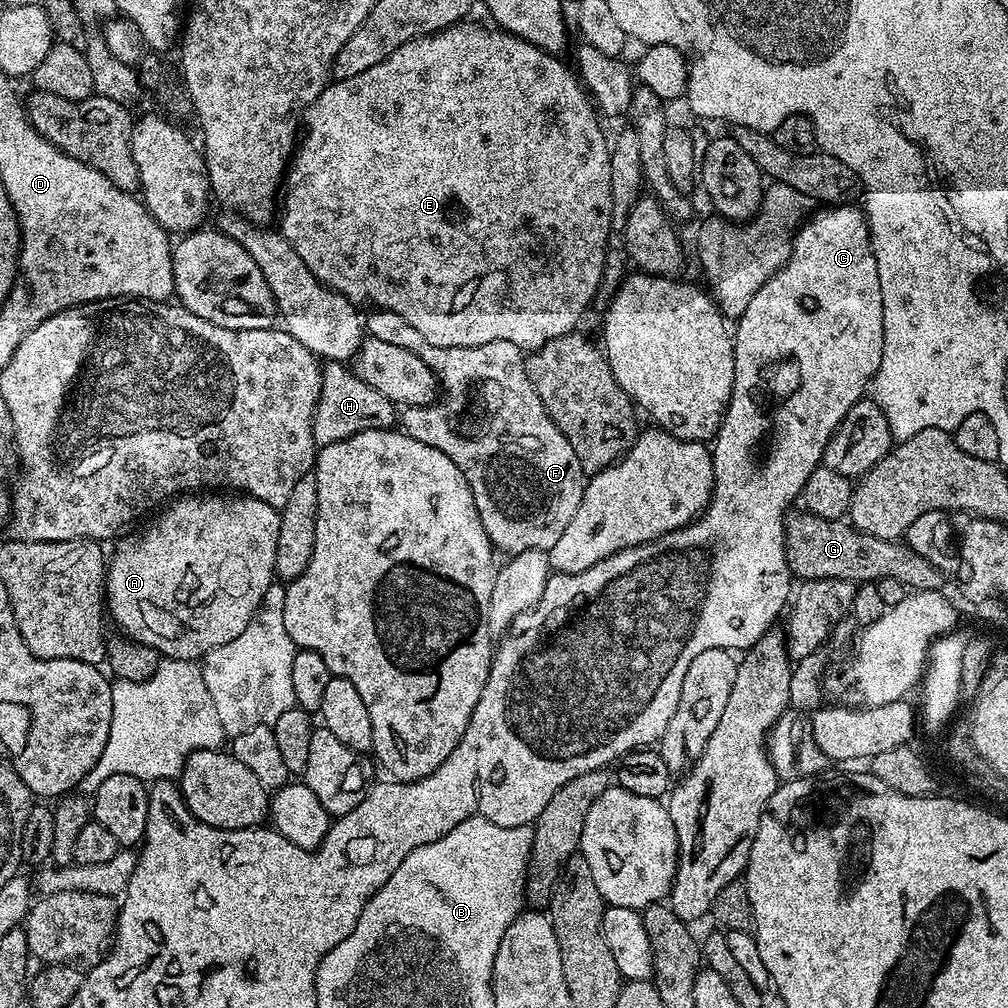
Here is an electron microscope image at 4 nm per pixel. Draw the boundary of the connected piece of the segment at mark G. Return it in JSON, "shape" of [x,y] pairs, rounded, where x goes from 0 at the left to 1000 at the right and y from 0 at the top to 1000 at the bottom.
{"shape":[[[793,507],[783,509],[779,515],[781,558],[791,574],[835,575],[848,579],[889,575],[906,586],[934,586],[938,582],[938,572],[914,551],[908,550],[900,539],[859,531],[838,515],[812,514],[804,507]]]}

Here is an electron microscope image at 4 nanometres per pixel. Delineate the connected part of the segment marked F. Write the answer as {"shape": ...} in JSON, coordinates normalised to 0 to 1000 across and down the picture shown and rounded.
{"shape":[[[369,308],[363,313],[363,329],[370,337],[391,339],[391,343],[399,343],[407,347],[407,351],[415,351],[415,355],[419,355],[419,359],[433,370],[436,384],[444,388],[432,401],[401,405],[399,425],[406,433],[415,435],[415,438],[423,438],[423,442],[438,446],[438,450],[442,450],[442,454],[462,470],[462,478],[466,478],[466,486],[470,490],[470,502],[474,502],[474,514],[478,514],[478,522],[489,545],[496,547],[497,544],[503,550],[511,550],[548,544],[573,507],[581,469],[573,458],[573,450],[569,450],[569,442],[562,438],[562,431],[558,431],[542,411],[542,403],[538,403],[538,395],[534,395],[520,366],[522,353],[517,345],[510,343],[510,339],[482,339],[465,345],[431,343],[423,339],[423,335],[403,319],[403,315],[395,315],[395,312],[380,308]]]}

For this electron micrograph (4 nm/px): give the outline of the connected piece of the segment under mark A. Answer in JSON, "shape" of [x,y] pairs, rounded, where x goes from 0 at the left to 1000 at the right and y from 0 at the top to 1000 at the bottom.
{"shape":[[[183,490],[178,494],[172,495],[162,506],[156,507],[147,518],[148,520],[144,524],[136,523],[131,526],[136,526],[136,528],[128,527],[114,541],[116,544],[109,548],[109,555],[105,560],[106,608],[109,610],[110,616],[112,613],[116,621],[119,622],[116,624],[122,630],[129,635],[135,635],[139,639],[144,639],[153,645],[157,645],[160,652],[169,655],[197,656],[208,645],[212,645],[216,641],[224,641],[224,637],[232,637],[232,633],[236,633],[236,629],[240,629],[240,625],[244,625],[244,621],[248,621],[248,617],[258,606],[264,585],[271,579],[274,571],[272,554],[276,546],[277,507],[272,502],[268,502],[256,494],[241,490]]]}

